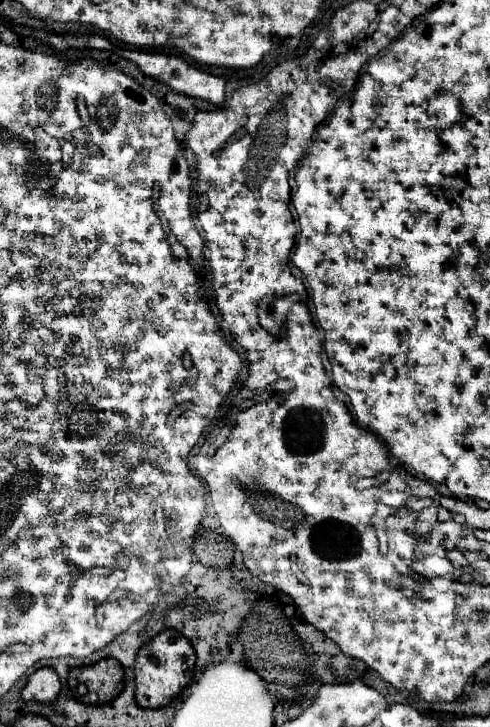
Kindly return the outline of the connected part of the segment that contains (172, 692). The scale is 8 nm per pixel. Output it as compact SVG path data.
M163 630L149 644L145 644L135 662L135 700L141 708L163 708L167 706L193 678L195 650L191 642L177 630Z

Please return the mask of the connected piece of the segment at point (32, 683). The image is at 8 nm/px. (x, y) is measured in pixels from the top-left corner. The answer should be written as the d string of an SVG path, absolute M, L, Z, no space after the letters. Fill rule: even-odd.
M39 668L31 678L29 682L25 684L21 696L25 702L33 700L33 702L39 702L39 704L49 704L57 698L59 694L59 676L53 668Z

